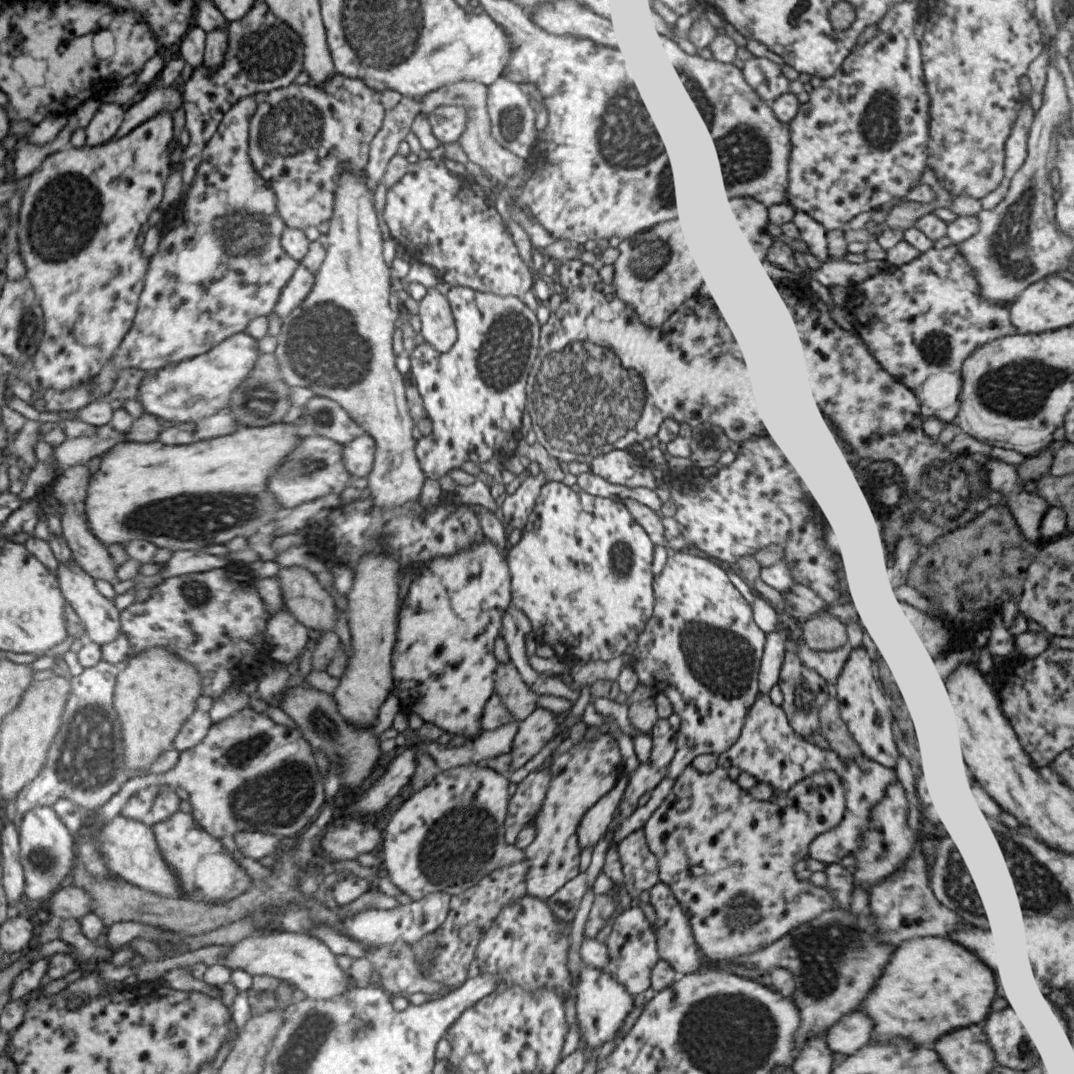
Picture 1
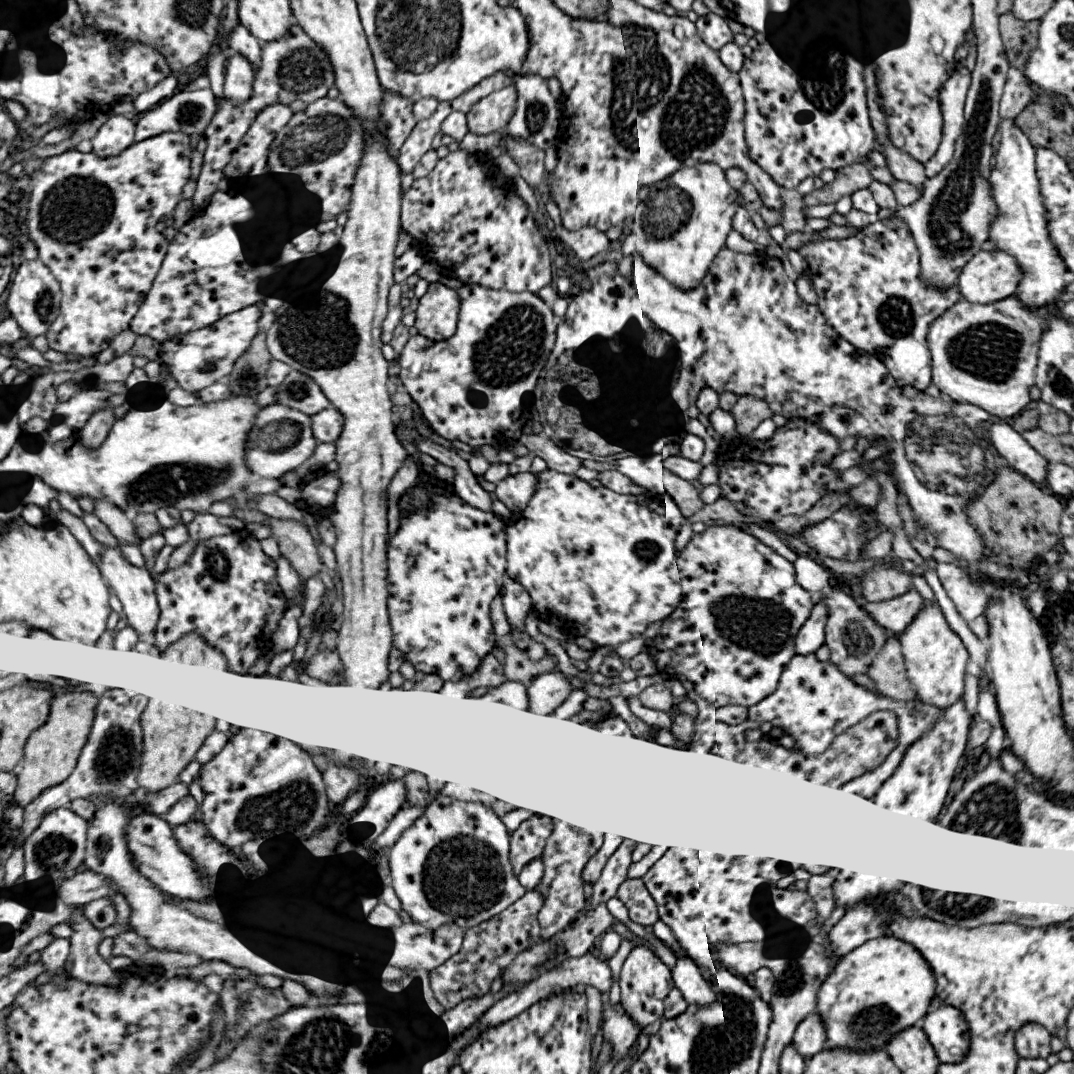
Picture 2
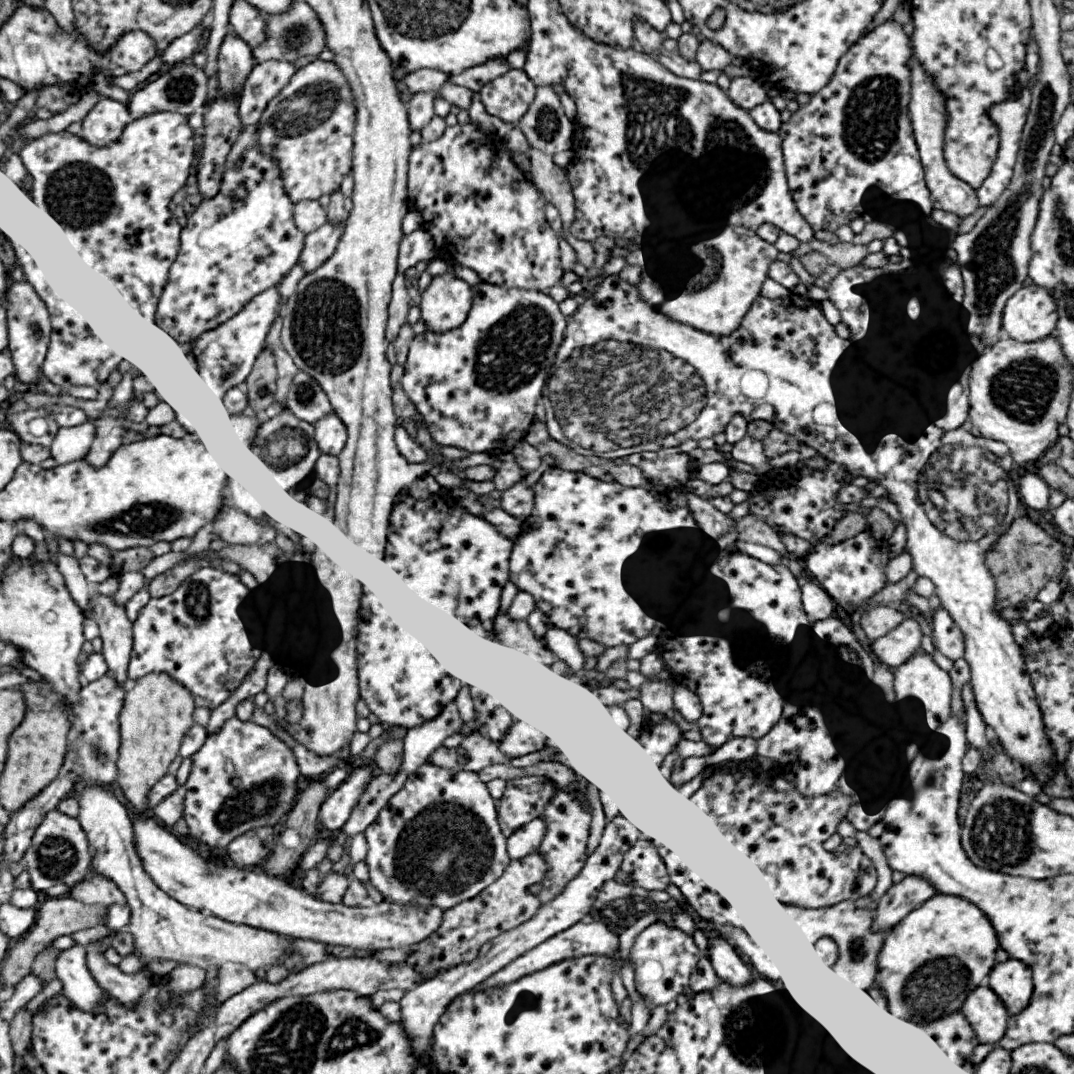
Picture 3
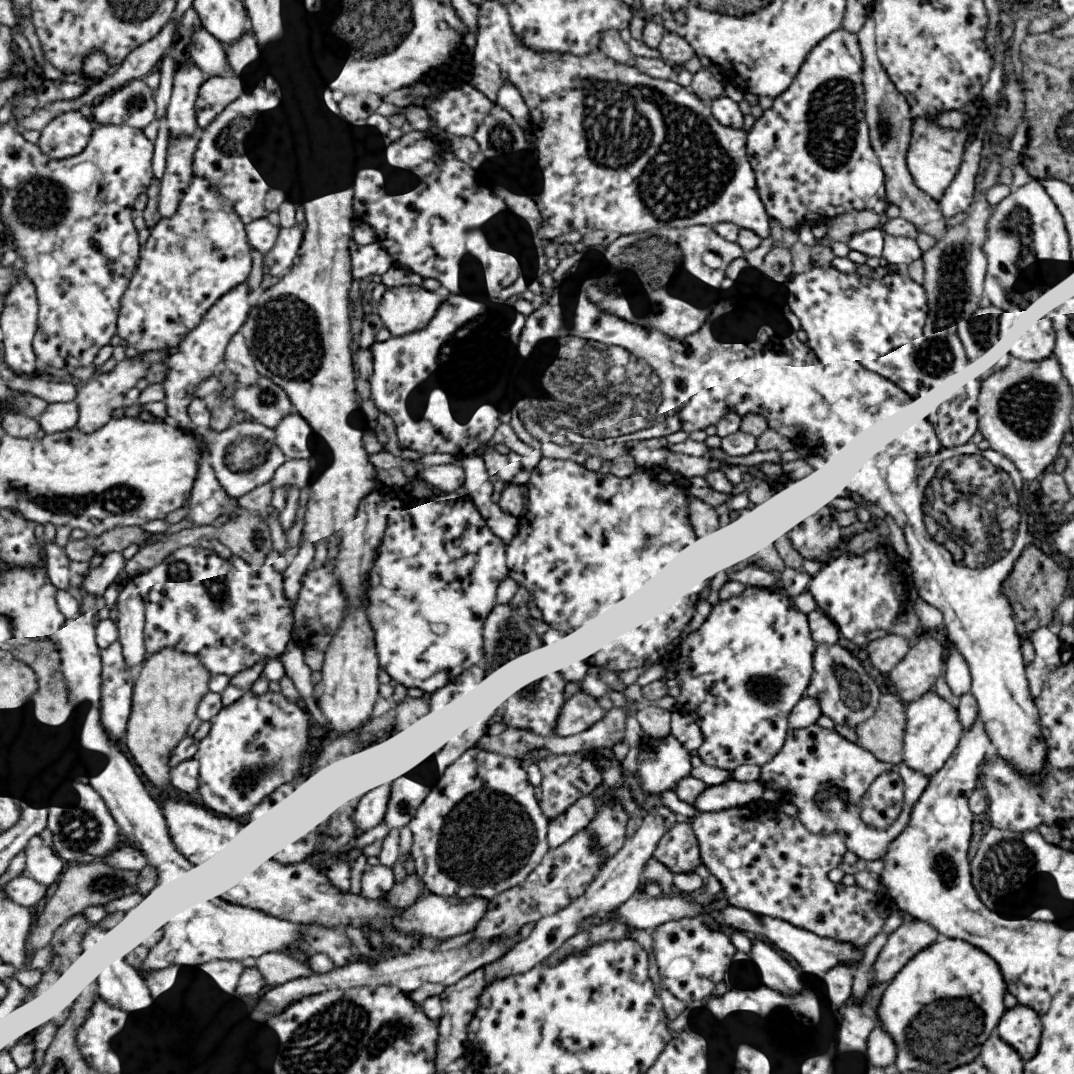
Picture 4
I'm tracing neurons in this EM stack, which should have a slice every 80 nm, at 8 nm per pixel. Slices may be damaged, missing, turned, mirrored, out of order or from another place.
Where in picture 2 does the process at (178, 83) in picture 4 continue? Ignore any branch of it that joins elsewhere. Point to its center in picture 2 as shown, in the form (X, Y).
(239, 79)

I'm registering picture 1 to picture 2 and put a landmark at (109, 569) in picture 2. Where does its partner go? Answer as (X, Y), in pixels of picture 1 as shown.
(73, 595)

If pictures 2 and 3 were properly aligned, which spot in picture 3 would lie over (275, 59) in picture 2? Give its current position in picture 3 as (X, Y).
(270, 21)

